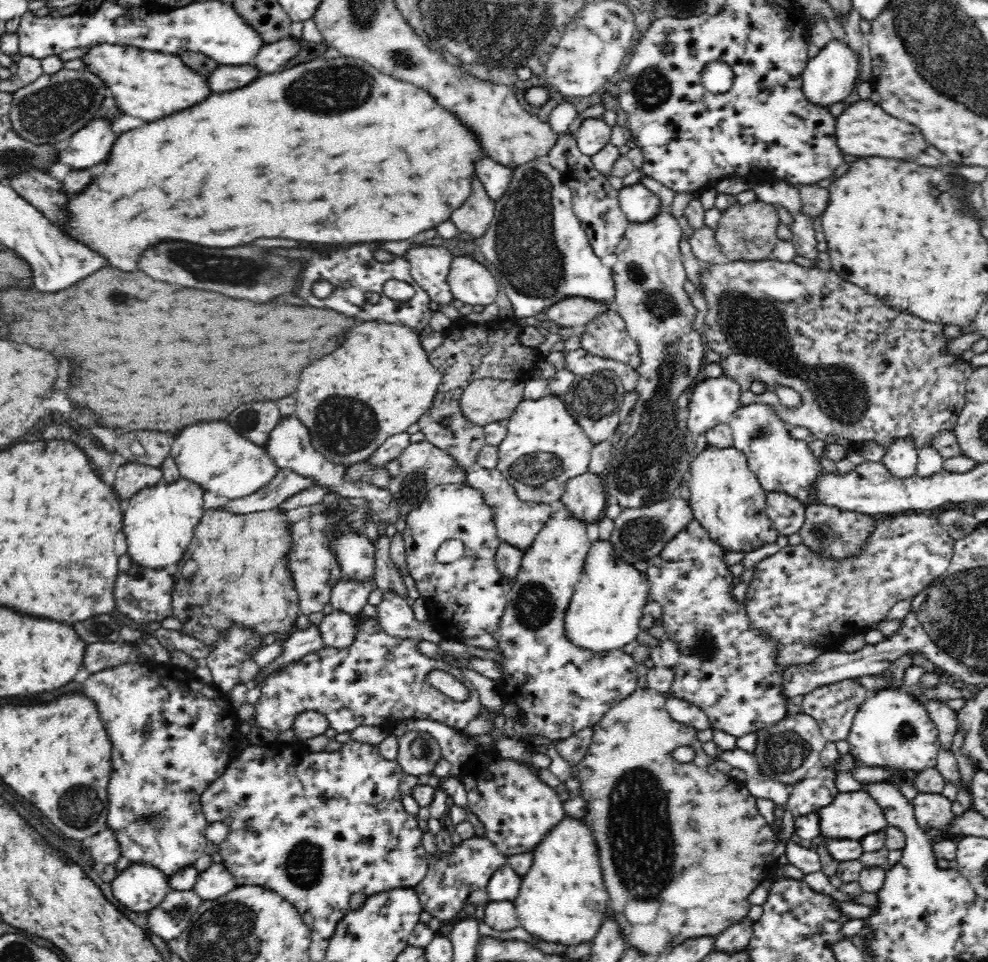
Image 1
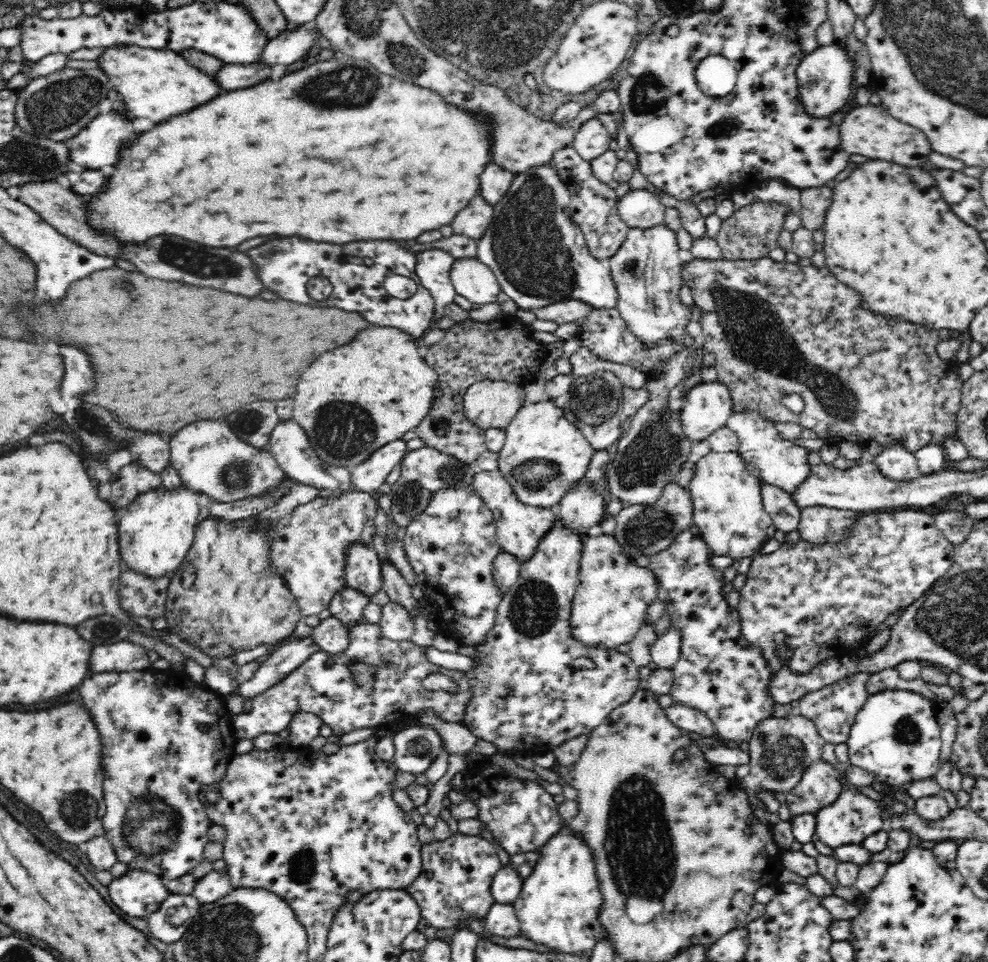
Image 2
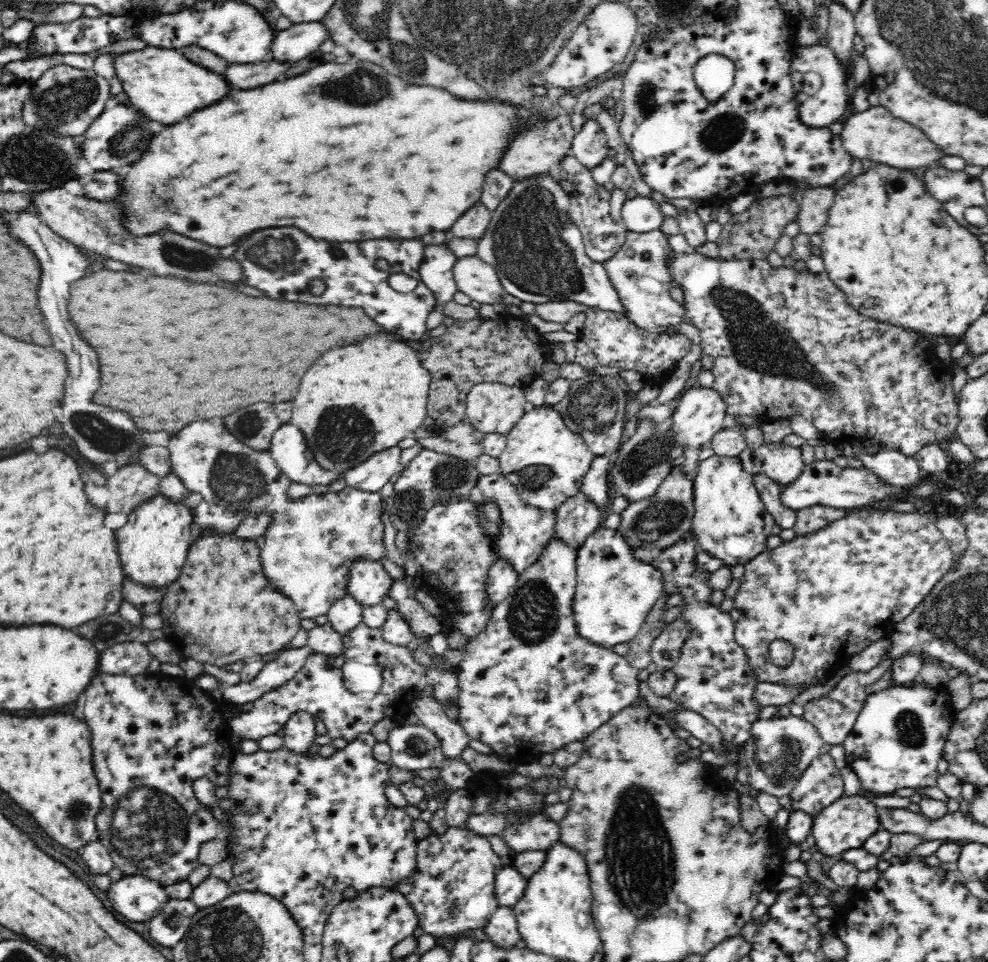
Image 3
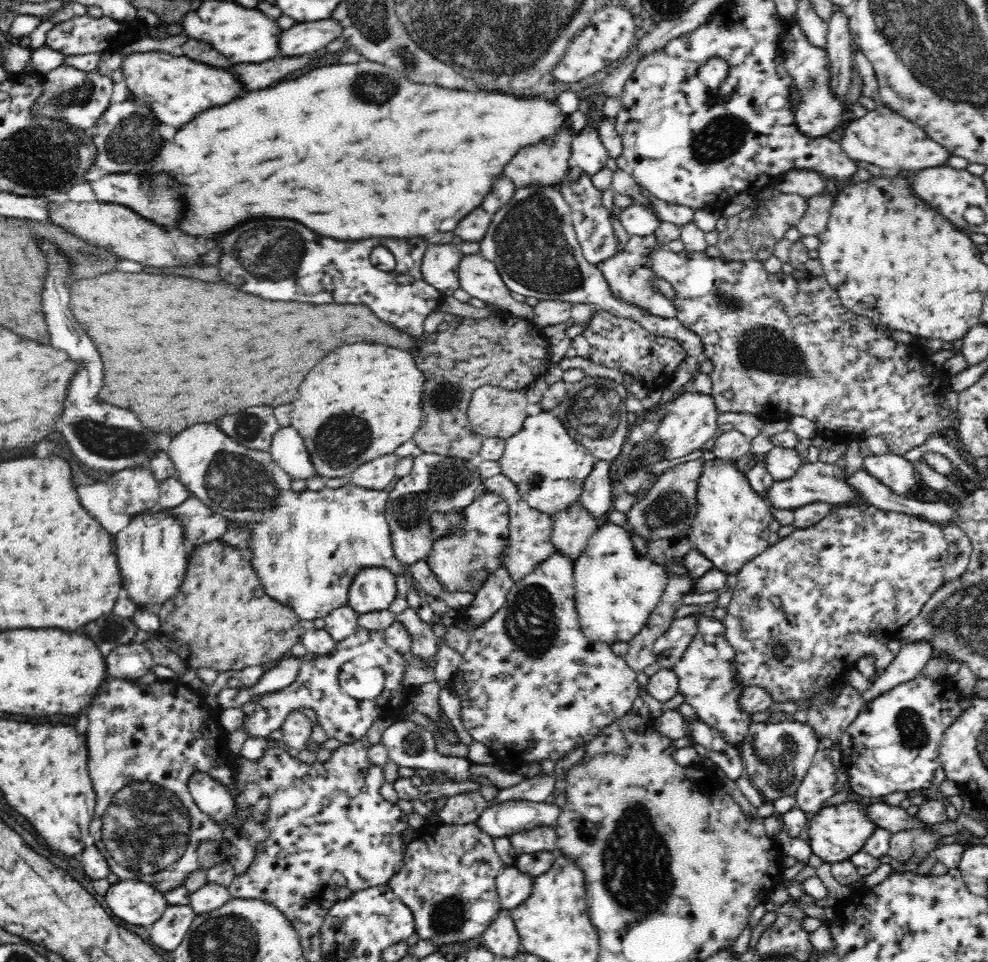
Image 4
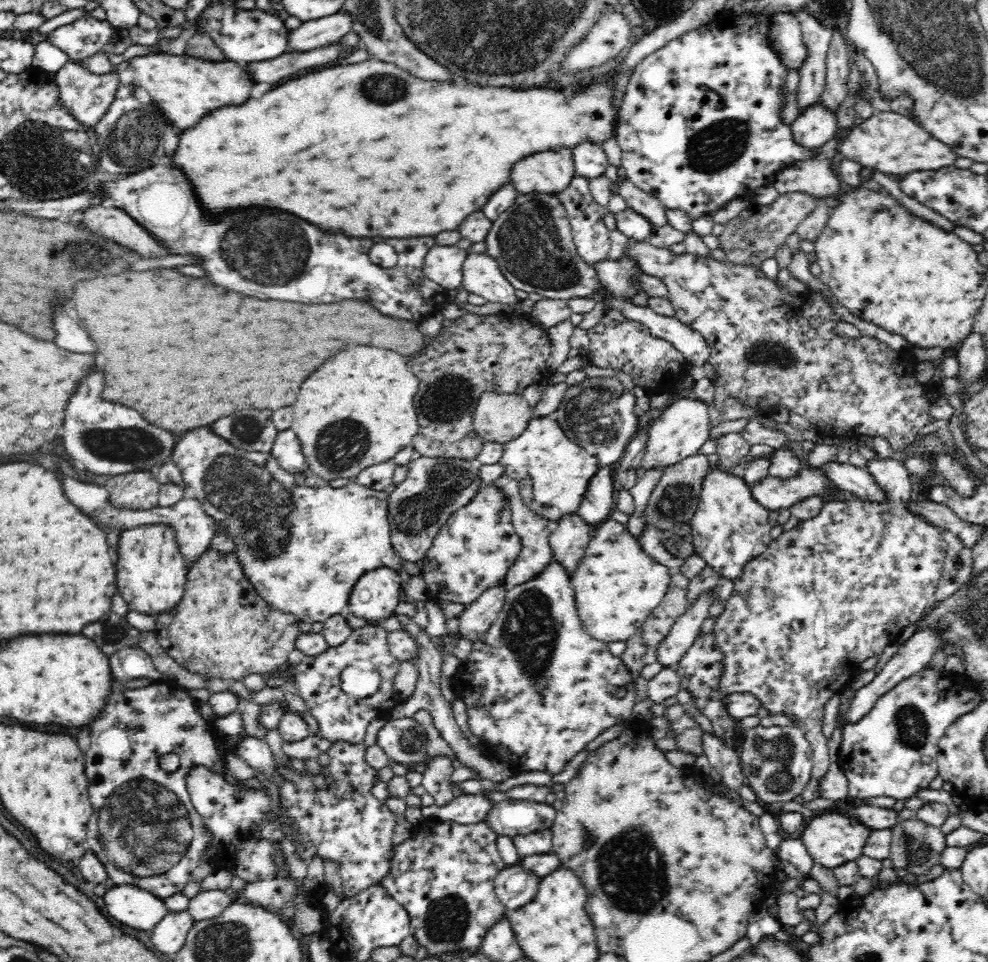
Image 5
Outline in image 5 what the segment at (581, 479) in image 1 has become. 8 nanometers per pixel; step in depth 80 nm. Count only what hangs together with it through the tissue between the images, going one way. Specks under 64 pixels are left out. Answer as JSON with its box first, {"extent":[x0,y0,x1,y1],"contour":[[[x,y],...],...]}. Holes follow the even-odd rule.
{"extent":[549,513,592,577],"contour":[[[577,513],[566,515],[556,522],[549,536],[553,560],[564,567],[568,577],[575,573],[586,547],[592,538],[591,524],[584,523]]]}

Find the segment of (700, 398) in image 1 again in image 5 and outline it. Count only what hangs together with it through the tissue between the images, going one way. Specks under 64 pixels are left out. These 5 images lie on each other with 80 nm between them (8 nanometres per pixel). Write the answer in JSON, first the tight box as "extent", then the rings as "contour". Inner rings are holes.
{"extent":[635,397,713,474],"contour":[[[682,397],[664,408],[660,418],[656,418],[648,428],[647,441],[641,455],[635,462],[635,474],[655,468],[666,468],[688,456],[697,453],[710,435],[710,418],[713,416],[707,404]]]}

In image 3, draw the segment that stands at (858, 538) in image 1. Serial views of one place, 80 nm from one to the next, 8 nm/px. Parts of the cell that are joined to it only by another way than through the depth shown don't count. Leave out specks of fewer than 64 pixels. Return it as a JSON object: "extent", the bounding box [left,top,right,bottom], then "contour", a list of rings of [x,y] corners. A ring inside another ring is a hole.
{"extent":[793,504,846,535],"contour":[[[814,504],[796,511],[796,522],[793,530],[796,535],[810,534],[810,532],[816,532],[816,530],[824,528],[826,524],[830,524],[832,520],[838,520],[842,516],[846,516],[845,509]]]}

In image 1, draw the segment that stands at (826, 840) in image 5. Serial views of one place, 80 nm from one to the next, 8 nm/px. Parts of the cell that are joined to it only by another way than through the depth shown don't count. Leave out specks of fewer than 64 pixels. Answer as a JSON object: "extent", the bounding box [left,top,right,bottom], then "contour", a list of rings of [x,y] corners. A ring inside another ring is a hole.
{"extent":[817,791,889,840],"contour":[[[868,791],[839,792],[832,804],[817,810],[820,817],[820,835],[824,840],[863,839],[870,833],[880,832],[889,826],[884,810]]]}

